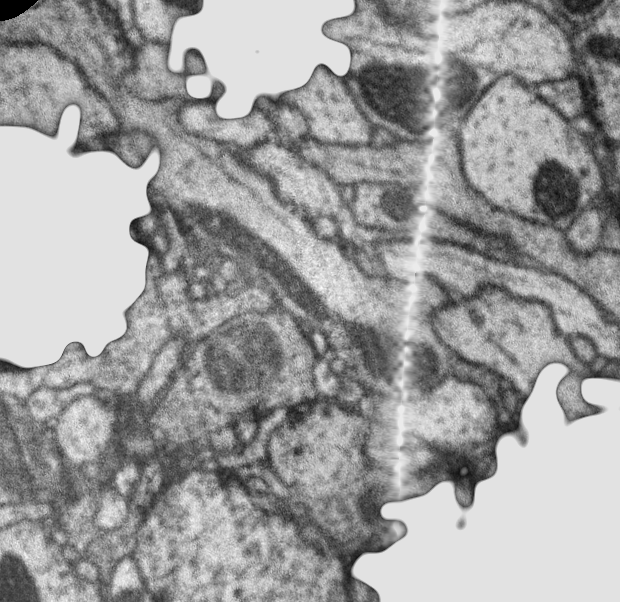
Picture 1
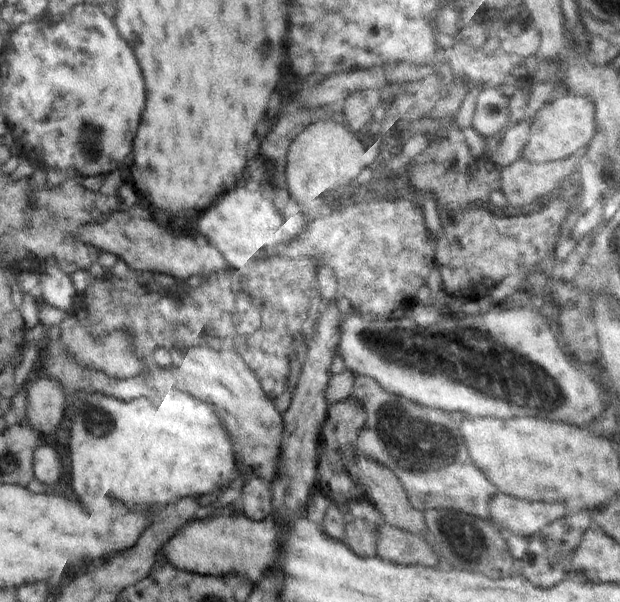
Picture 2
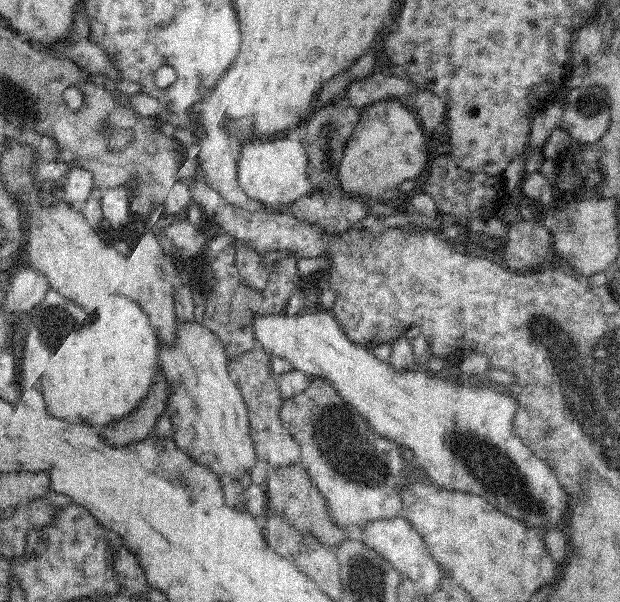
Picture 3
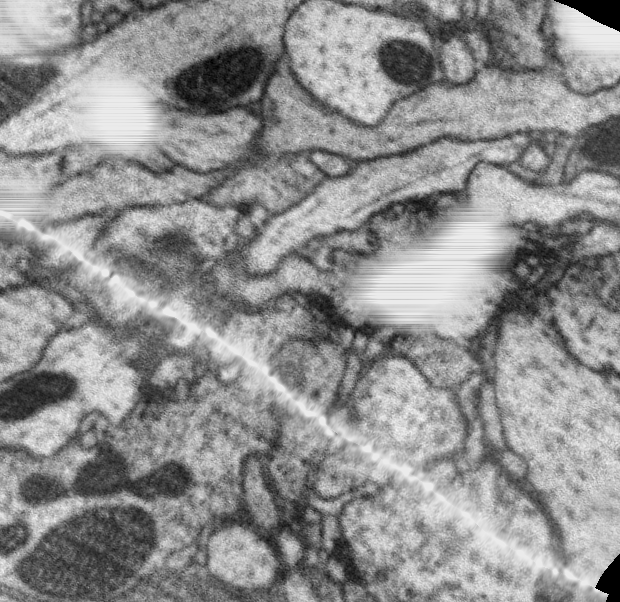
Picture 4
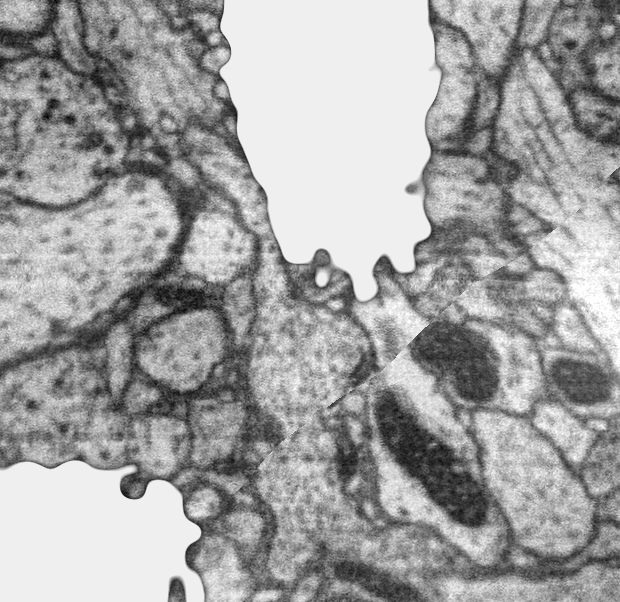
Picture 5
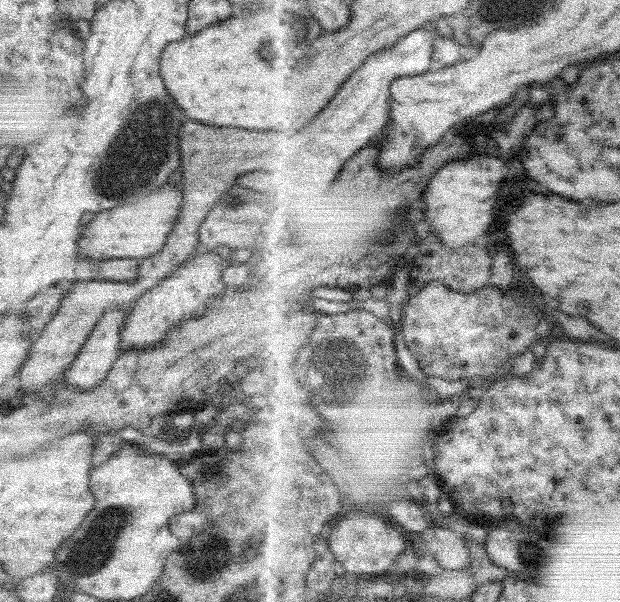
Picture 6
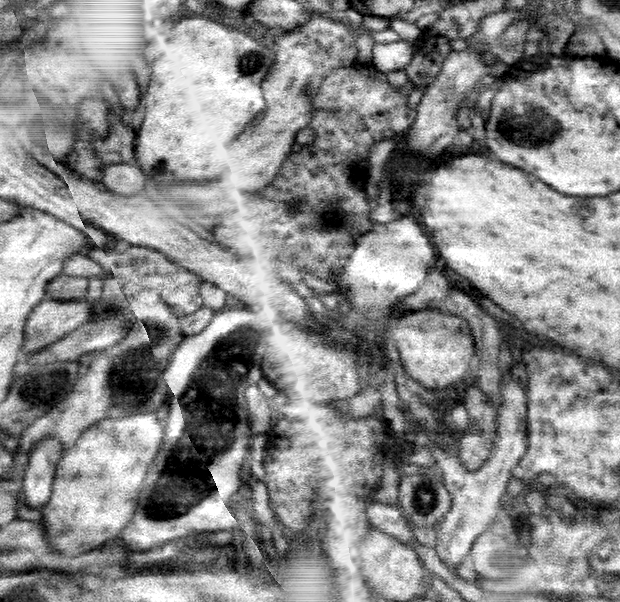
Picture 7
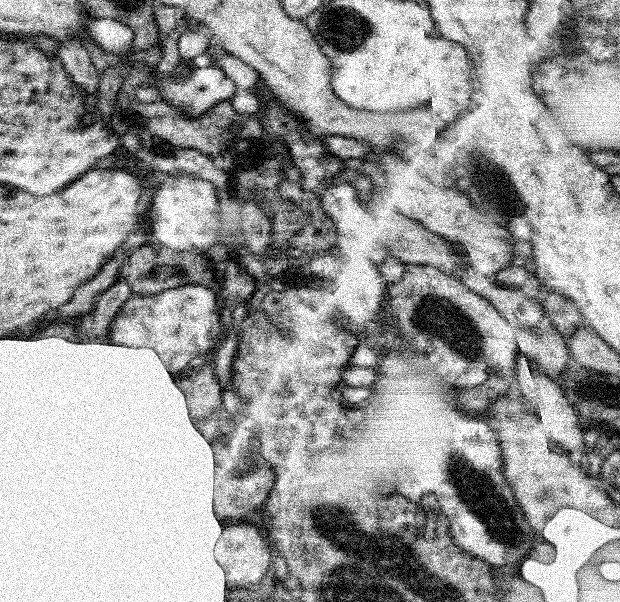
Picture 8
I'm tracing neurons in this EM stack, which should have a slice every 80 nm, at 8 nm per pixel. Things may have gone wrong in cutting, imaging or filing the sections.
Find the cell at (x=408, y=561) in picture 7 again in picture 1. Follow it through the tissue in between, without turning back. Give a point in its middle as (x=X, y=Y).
(x=84, y=432)

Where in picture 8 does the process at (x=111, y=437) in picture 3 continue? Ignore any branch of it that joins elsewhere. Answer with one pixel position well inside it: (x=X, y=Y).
(x=252, y=26)

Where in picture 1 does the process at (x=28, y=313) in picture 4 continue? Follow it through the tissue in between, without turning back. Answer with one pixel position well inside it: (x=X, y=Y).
(x=22, y=89)

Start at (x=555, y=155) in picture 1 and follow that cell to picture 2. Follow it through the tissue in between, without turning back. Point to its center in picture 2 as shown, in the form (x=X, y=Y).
(x=150, y=443)

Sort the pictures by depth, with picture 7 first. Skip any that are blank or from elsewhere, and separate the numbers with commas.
7, 2, 5, 3, 8, 4, 6, 1

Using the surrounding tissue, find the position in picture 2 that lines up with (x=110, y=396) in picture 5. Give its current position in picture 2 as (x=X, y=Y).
(x=343, y=79)

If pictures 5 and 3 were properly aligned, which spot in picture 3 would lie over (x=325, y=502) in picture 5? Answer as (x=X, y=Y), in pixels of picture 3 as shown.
(x=506, y=331)

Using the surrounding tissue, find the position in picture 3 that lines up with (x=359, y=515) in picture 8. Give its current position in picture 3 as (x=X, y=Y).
(x=534, y=364)

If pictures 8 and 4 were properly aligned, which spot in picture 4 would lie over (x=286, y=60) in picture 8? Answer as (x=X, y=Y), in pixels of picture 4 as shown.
(x=434, y=122)

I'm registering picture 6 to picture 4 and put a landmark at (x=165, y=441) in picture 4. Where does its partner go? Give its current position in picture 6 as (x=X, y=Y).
(x=251, y=505)

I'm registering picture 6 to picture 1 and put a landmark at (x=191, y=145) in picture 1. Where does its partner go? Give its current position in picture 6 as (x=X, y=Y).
(x=119, y=373)

